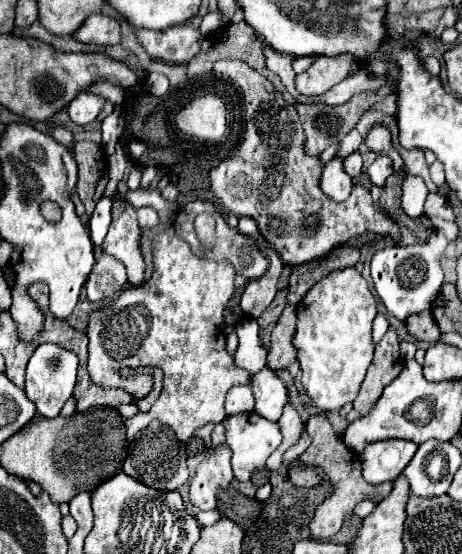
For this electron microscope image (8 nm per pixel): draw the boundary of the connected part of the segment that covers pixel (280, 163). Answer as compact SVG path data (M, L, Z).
M234 59L214 63L214 73L232 79L240 89L246 121L240 149L210 173L212 191L226 213L254 219L264 239L272 243L286 265L302 265L318 259L336 245L366 231L390 235L398 241L396 223L374 207L368 189L354 187L342 203L330 201L322 193L322 163L318 155L306 153L306 135L294 105L288 105L282 93L262 73Z

